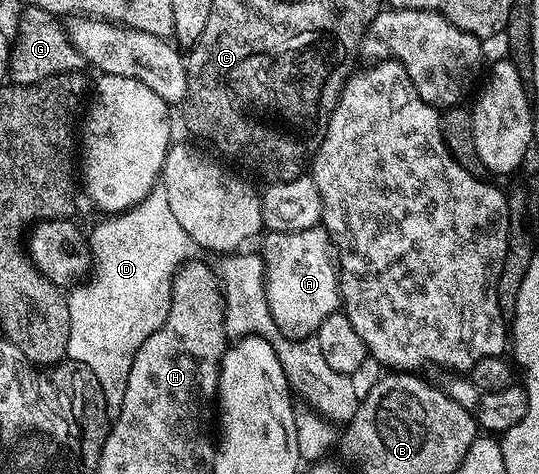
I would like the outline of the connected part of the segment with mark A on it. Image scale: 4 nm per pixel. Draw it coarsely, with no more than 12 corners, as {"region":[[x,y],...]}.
{"region":[[321,225],[270,232],[260,257],[272,320],[317,335],[340,306]]}

